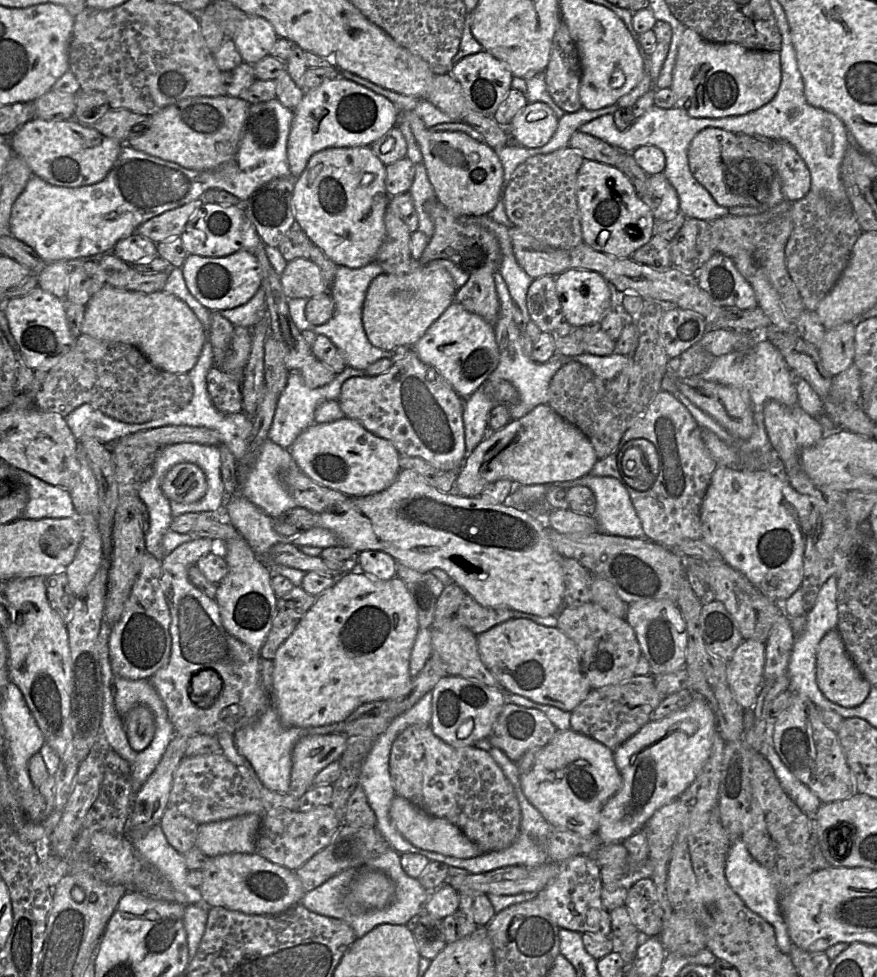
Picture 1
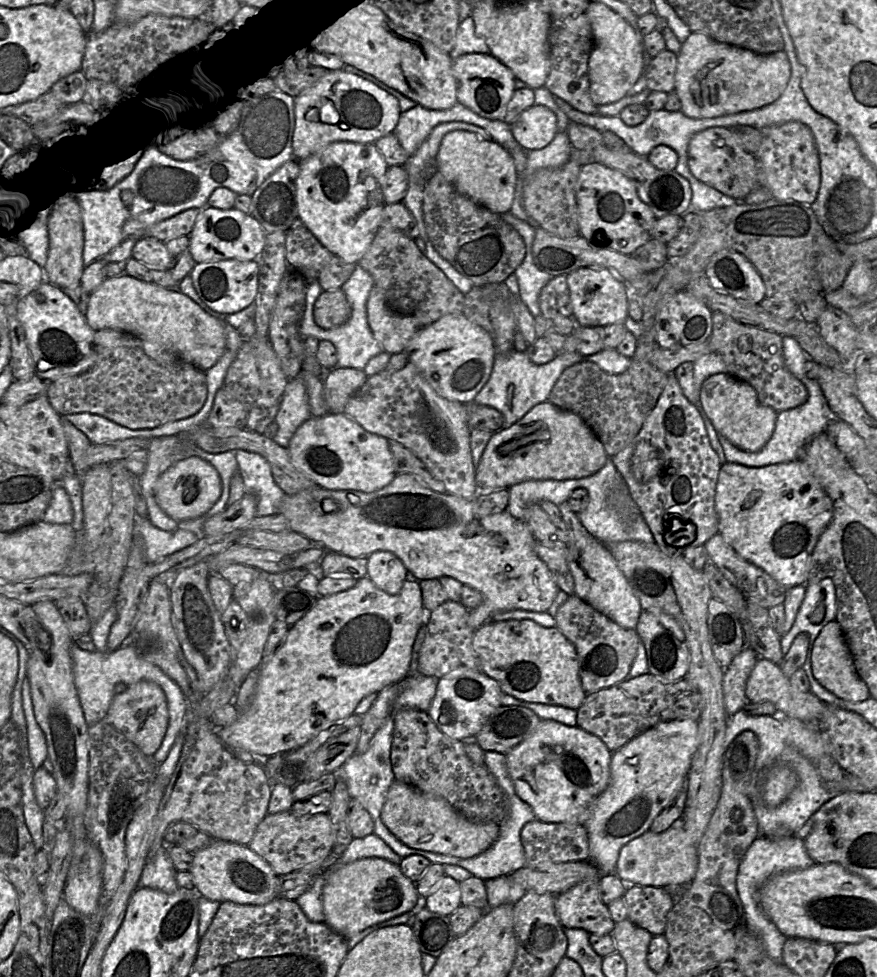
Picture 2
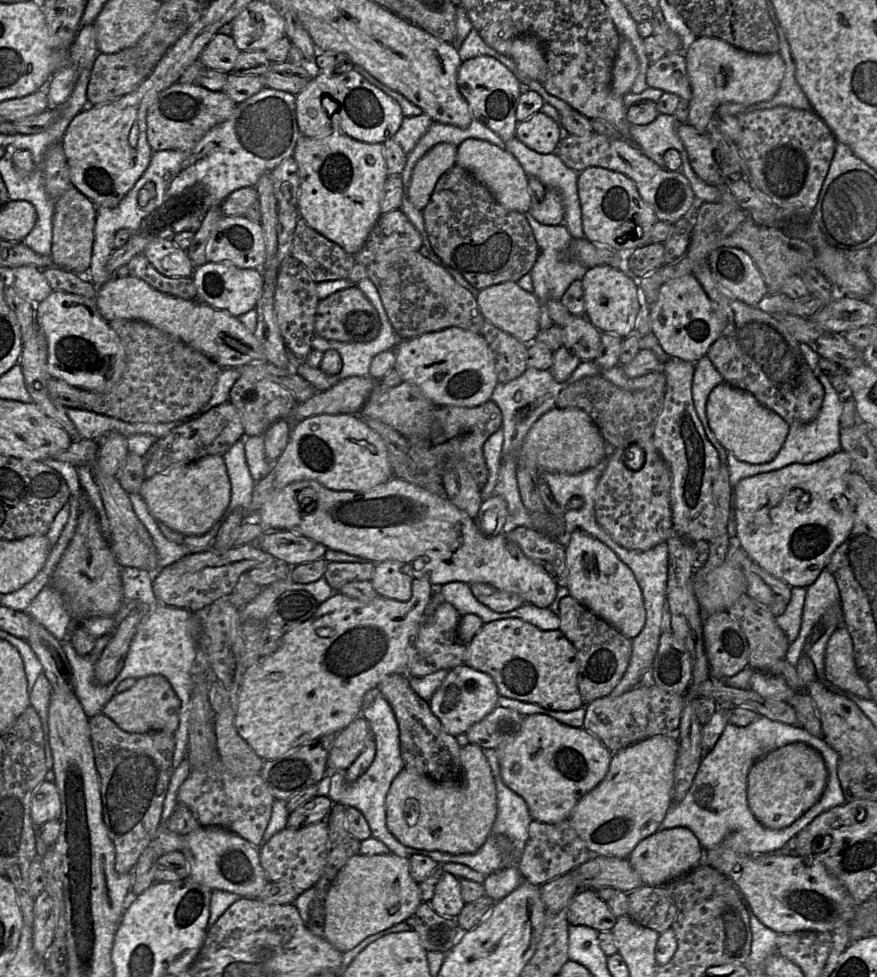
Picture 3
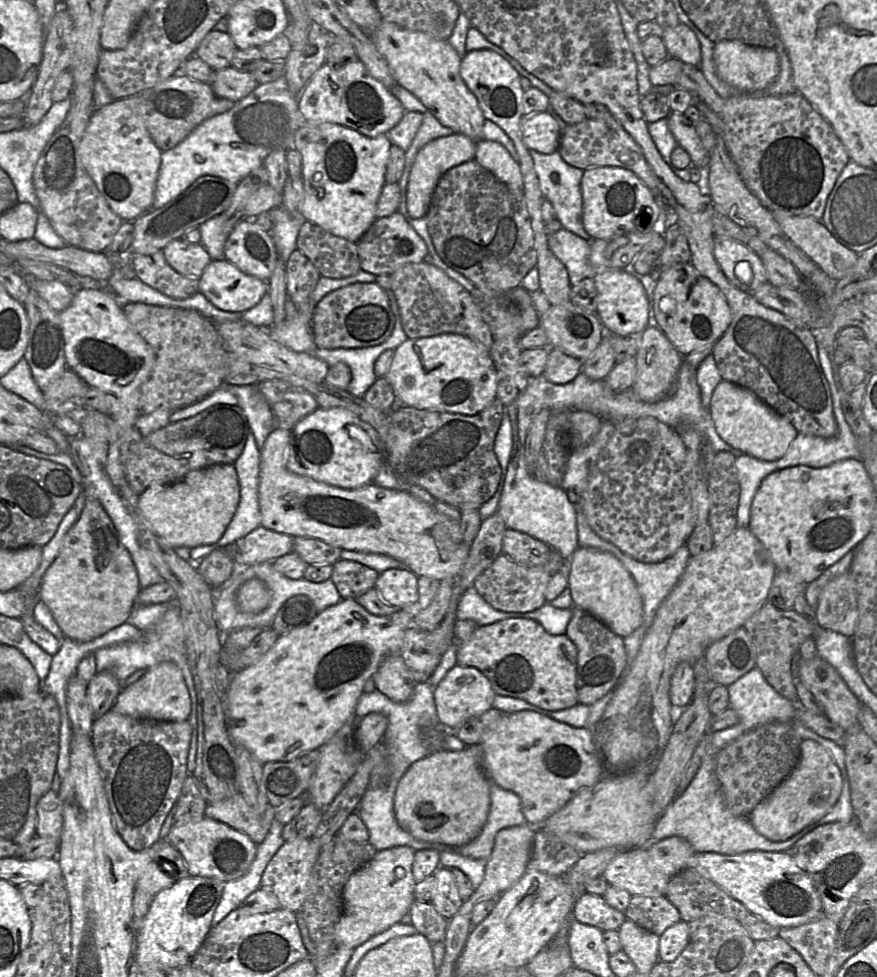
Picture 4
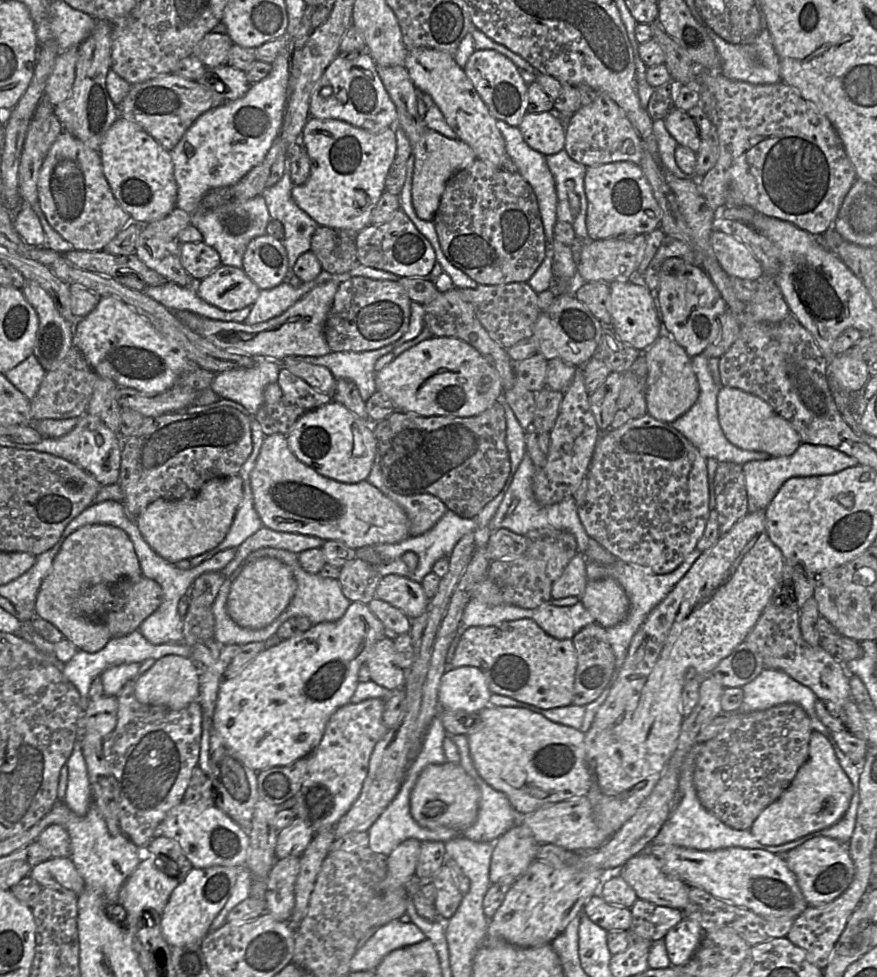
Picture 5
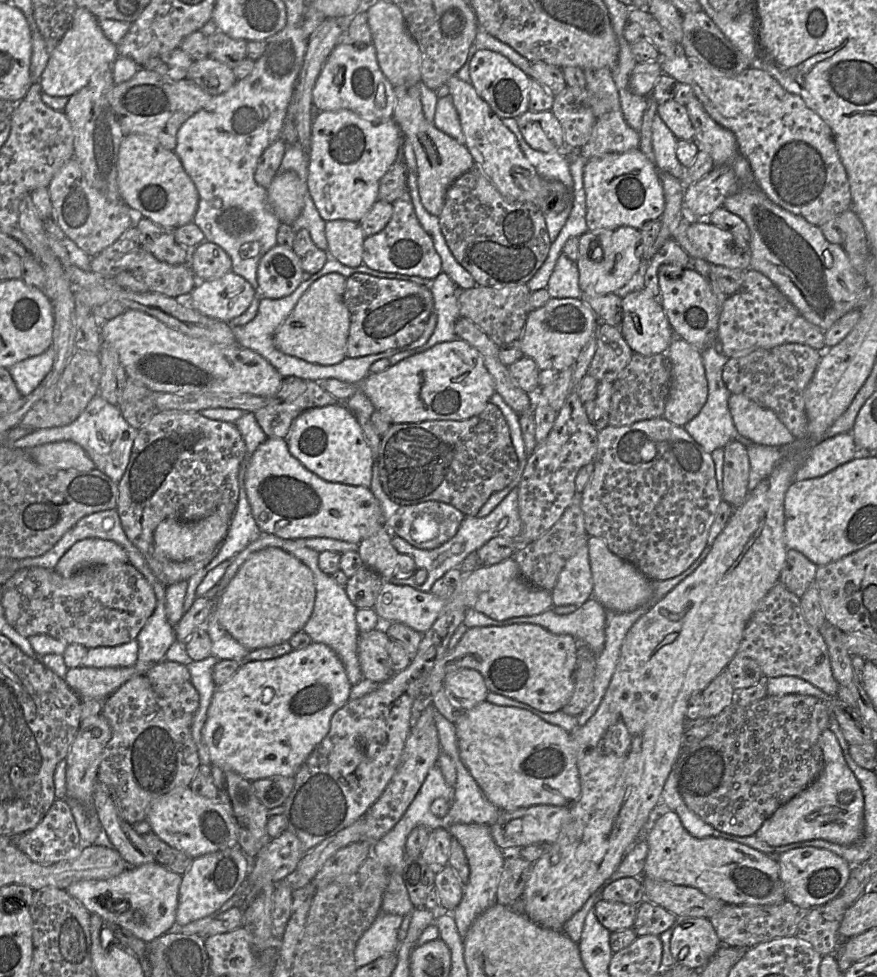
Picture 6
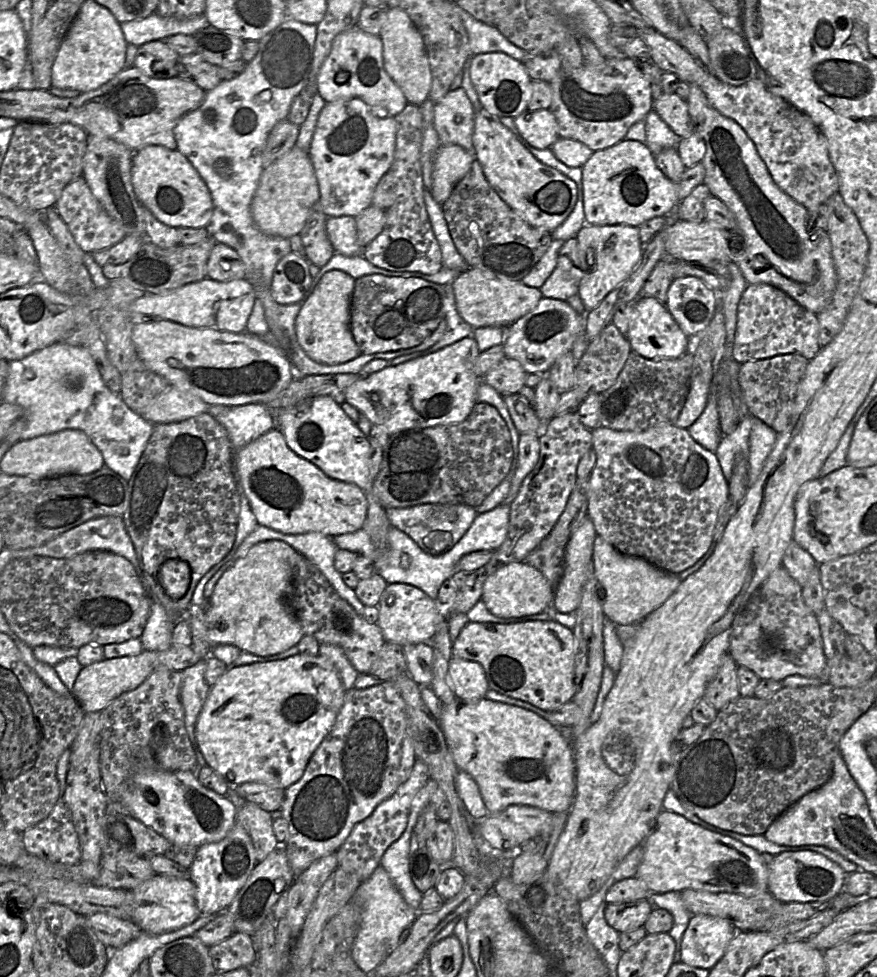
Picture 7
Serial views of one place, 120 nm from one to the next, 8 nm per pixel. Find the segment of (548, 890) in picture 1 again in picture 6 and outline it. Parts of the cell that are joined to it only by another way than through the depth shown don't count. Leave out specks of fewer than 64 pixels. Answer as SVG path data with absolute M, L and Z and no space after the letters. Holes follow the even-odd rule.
M602 898L594 904L593 909L600 924L611 933L631 929L637 914L637 905L609 902Z

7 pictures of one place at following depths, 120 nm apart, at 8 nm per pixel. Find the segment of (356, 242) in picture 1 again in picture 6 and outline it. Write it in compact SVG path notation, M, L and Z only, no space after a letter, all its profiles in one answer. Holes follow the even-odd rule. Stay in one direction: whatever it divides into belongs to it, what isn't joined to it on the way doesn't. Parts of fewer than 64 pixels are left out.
M347 109L315 114L306 182L321 218L325 222L344 219L360 223L378 199L379 181L397 160L402 141L393 118L369 122Z

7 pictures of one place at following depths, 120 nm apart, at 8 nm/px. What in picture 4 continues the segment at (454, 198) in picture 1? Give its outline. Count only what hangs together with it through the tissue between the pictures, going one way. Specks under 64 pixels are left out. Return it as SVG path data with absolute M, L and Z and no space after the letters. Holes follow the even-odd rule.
M492 140L477 141L474 160L503 182L515 196L524 196L520 167L502 144Z

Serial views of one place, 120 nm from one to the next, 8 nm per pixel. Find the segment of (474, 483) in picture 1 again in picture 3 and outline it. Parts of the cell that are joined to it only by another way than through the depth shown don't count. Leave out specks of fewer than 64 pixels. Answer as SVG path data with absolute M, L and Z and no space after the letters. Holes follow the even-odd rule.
M554 407L530 428L521 446L521 456L532 459L541 472L578 474L596 466L609 455L606 441L592 418L576 407Z

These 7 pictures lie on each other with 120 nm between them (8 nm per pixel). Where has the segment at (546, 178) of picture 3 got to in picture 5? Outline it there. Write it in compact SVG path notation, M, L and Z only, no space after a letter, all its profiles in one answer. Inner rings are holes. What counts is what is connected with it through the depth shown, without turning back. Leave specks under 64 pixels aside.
M564 149L556 154L545 156L545 160L555 181L557 220L569 223L578 239L588 240L587 198L584 188L587 167L571 159ZM569 191L573 191L580 198L580 211L577 215L574 215L570 209Z

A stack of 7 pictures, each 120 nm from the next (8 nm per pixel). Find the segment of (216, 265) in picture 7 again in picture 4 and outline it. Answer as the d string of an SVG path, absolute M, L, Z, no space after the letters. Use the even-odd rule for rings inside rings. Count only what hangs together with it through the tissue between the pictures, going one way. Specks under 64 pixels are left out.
M176 239L169 242L162 251L168 264L186 277L199 279L212 261L209 253L200 243L192 244Z

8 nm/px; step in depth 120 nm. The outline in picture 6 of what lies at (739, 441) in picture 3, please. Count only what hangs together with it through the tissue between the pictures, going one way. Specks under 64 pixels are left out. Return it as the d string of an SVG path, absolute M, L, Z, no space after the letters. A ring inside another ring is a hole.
M732 393L728 407L738 433L755 444L783 447L795 440L772 410L742 394Z

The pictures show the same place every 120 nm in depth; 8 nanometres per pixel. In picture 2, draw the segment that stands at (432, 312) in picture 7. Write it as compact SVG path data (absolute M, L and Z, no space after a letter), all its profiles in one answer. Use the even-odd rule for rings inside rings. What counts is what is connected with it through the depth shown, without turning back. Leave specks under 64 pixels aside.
M340 289L323 291L314 304L313 317L323 329L343 325L351 315L351 306L345 293Z

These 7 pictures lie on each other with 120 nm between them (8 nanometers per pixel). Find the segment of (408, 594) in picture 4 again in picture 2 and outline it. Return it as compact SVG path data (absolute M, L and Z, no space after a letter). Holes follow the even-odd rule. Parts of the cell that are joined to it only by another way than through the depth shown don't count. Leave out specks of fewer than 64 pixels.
M376 551L367 557L367 577L380 590L396 595L408 578L408 571L393 553Z

